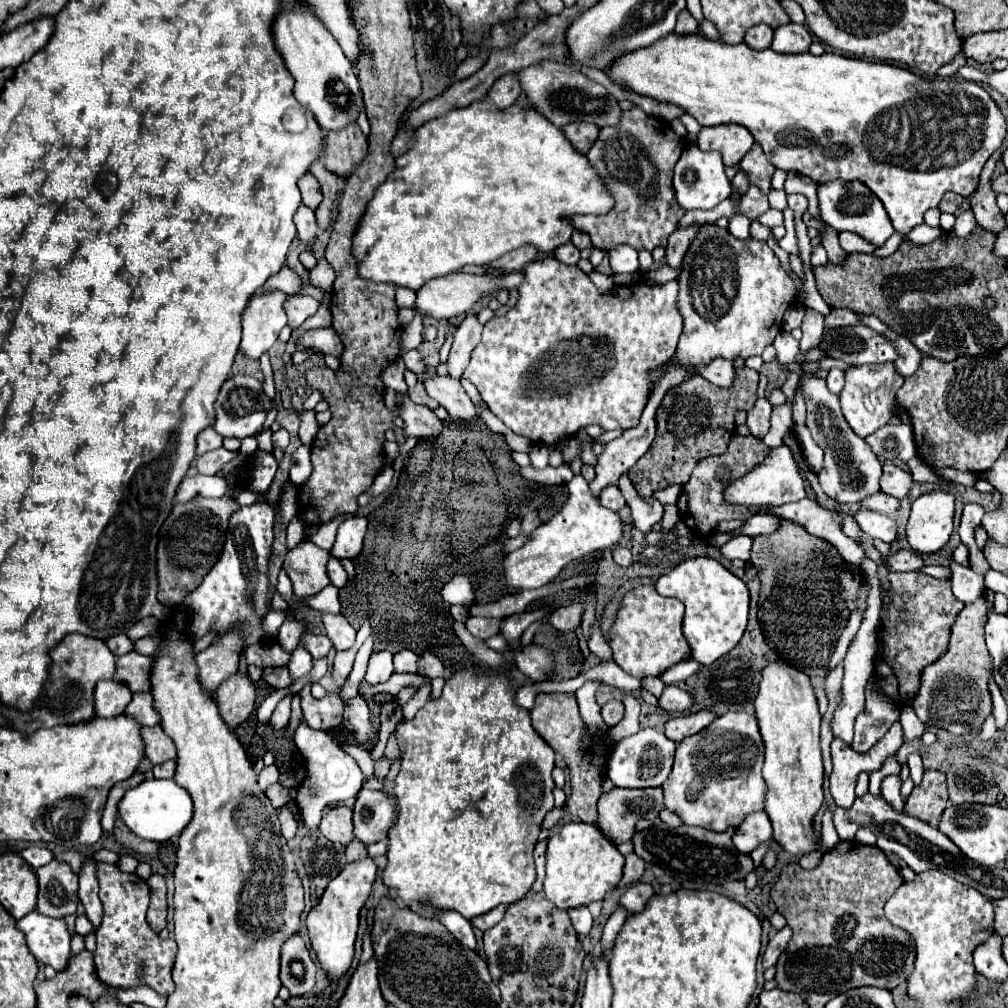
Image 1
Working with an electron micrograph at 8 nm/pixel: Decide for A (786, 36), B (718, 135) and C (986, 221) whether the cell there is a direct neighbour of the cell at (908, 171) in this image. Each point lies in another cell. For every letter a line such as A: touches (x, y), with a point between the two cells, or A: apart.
A: touches (787, 53)
B: touches (734, 123)
C: touches (979, 178)

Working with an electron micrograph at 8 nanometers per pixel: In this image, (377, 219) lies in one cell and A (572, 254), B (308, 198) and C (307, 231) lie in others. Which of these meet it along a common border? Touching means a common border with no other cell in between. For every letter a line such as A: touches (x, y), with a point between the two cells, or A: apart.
A: touches (560, 245)
B: apart
C: apart

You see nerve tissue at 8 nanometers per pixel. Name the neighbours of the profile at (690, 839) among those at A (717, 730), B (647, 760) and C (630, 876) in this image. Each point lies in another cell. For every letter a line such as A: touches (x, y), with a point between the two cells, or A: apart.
A: touches (708, 829)
B: apart
C: touches (642, 858)

